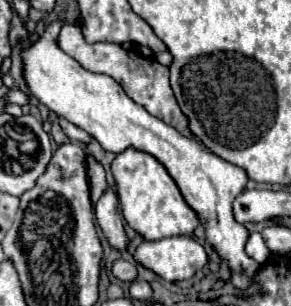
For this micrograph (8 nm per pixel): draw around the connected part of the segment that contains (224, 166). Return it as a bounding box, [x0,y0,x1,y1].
[20,23,260,289]

